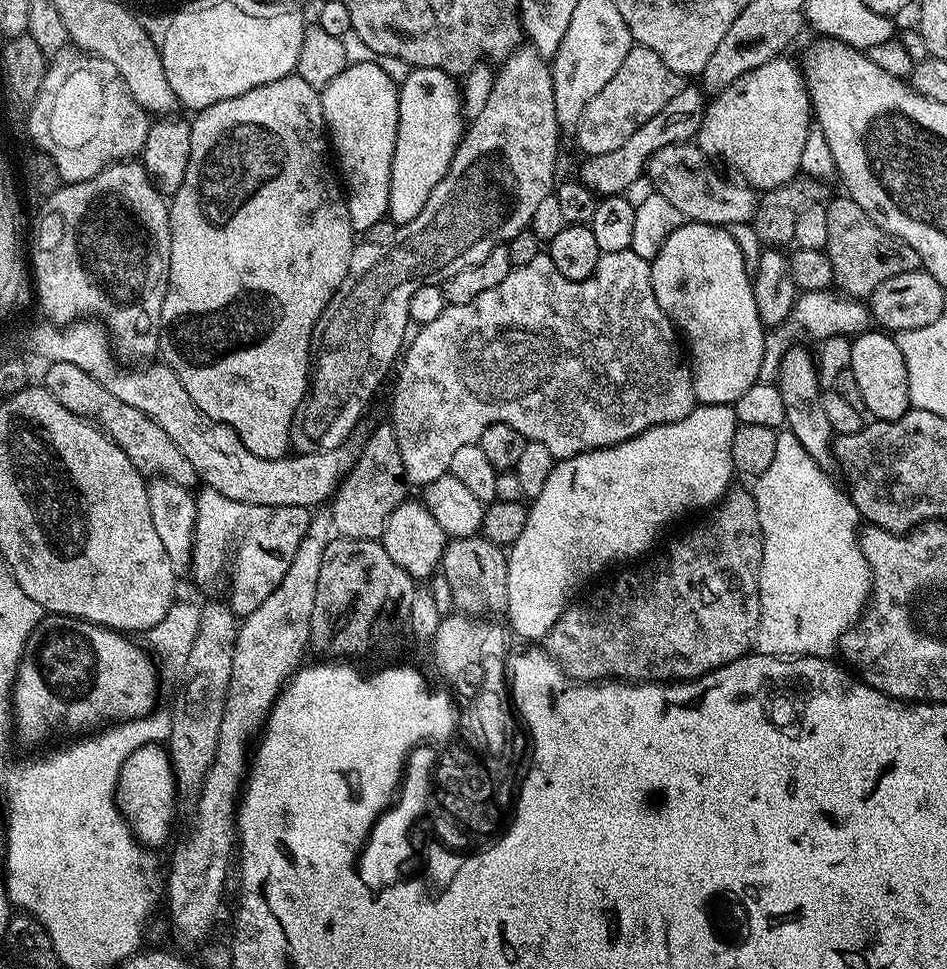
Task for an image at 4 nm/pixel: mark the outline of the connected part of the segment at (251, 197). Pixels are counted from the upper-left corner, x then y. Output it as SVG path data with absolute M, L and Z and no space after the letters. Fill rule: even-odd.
M293 74L274 82L266 82L262 86L254 86L246 90L246 94L214 102L214 106L199 109L195 116L196 120L191 121L190 130L190 162L186 166L182 186L171 193L168 205L170 274L160 311L158 356L174 370L174 374L178 374L178 378L182 378L182 386L186 386L186 394L190 394L190 402L194 402L194 406L202 410L202 414L225 424L227 428L233 428L250 454L258 454L258 458L283 460L290 452L292 419L308 390L312 331L318 318L326 310L330 298L336 293L338 286L342 286L354 247L348 202L330 163L330 142L324 126L320 92L314 86L302 82L300 76Z

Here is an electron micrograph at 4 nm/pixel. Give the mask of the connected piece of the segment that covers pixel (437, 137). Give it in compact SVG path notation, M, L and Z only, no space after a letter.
M412 68L408 77L399 85L400 101L398 102L398 138L396 139L396 149L394 150L394 162L392 163L392 173L390 174L390 202L388 203L387 219L395 222L396 225L408 224L414 218L418 218L418 214L422 210L422 206L426 206L426 198L430 198L430 190L434 190L434 186L438 186L438 182L442 182L442 178L446 174L446 170L450 166L450 162L456 153L456 147L460 145L460 138L466 131L465 121L462 119L462 88L459 83L448 72L443 72L437 68Z

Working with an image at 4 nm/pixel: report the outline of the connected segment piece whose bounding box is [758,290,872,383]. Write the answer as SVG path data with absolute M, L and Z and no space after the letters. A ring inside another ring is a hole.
M832 290L801 293L792 312L782 325L777 325L765 335L762 366L759 367L759 383L773 383L780 372L782 358L793 347L794 338L804 336L821 342L828 337L853 337L865 331L871 325L871 312L865 303L853 297L846 297Z

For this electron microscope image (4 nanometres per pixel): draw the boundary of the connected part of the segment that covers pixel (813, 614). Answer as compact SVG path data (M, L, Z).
M784 430L778 435L778 447L774 450L770 470L755 477L754 495L764 539L760 567L760 624L754 637L755 651L761 656L827 657L828 651L831 648L833 651L844 633L863 616L870 599L872 571L860 549L860 511L847 491L841 485L839 488L828 475L810 454L806 454L806 446L802 446L792 432Z

